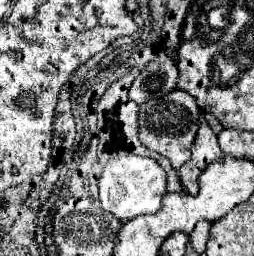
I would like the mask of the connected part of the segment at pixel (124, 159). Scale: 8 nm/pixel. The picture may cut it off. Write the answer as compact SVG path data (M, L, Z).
M120 154L110 158L102 170L102 176L98 178L98 194L102 210L112 214L122 224L130 222L140 214L156 214L156 210L160 210L164 192L166 192L166 172L158 166L158 162L136 154Z

